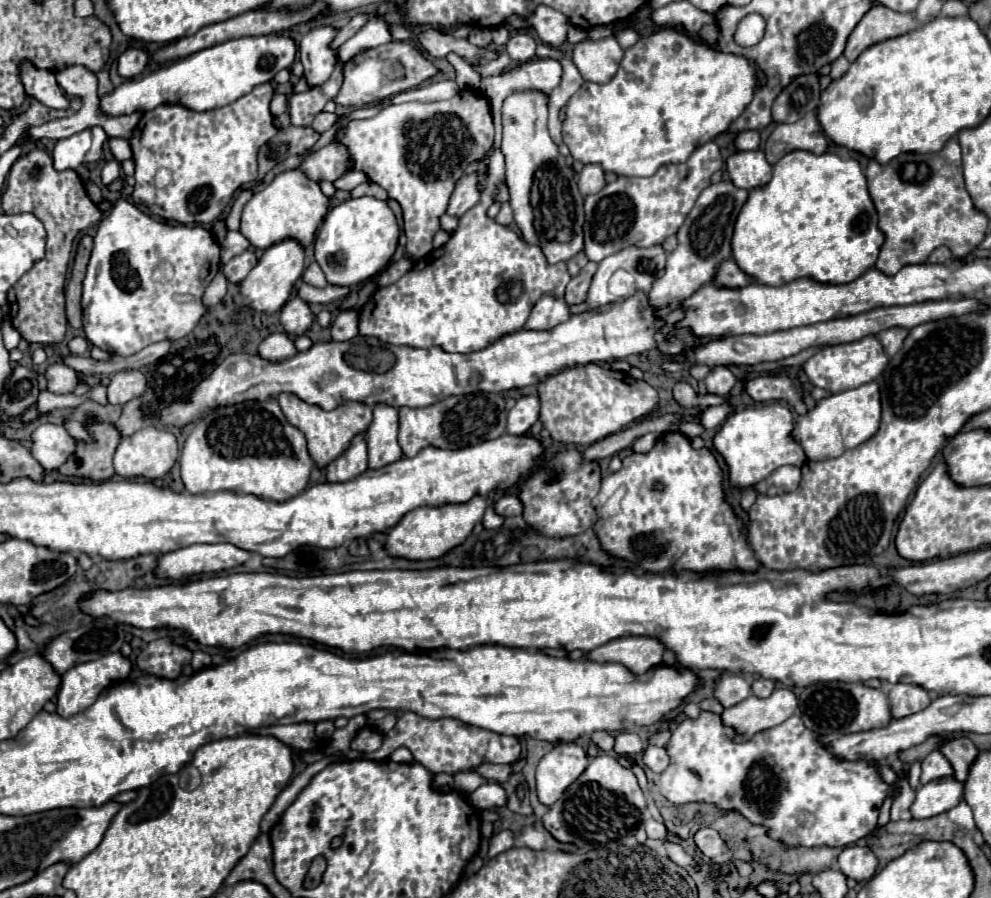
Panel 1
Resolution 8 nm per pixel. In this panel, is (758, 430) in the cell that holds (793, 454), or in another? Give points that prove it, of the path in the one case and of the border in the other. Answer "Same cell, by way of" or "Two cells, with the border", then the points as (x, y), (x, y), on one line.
Same cell, by way of (780, 461)

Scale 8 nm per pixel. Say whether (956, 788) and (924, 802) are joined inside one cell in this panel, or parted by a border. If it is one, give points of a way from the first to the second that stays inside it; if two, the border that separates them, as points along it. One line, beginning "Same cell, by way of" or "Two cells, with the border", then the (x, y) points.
Same cell, by way of (923, 796)

